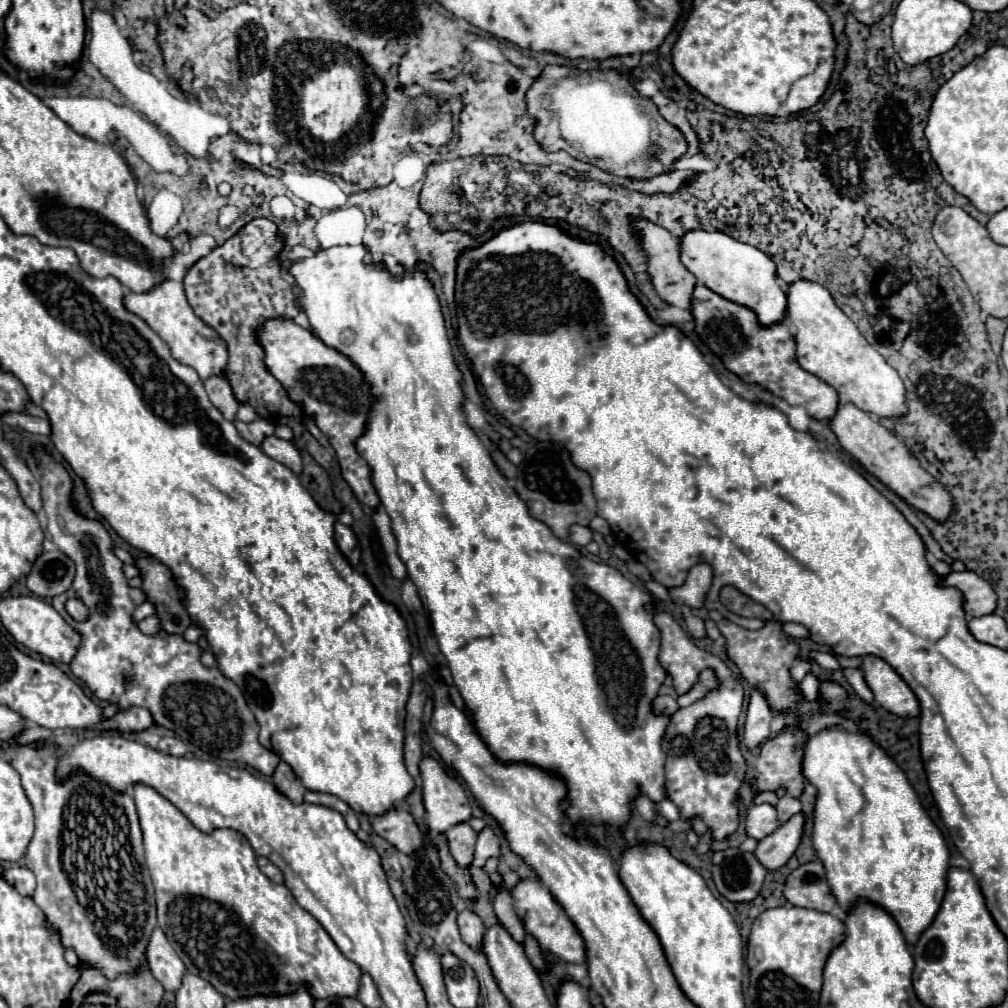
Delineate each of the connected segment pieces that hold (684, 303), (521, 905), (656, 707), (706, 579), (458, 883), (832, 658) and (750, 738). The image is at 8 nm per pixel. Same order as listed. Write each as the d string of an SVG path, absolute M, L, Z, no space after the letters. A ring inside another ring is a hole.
M645 219L635 221L633 227L641 233L641 247L643 247L645 255L647 255L647 259L649 259L651 283L653 283L655 291L659 293L659 297L663 301L667 301L669 305L691 311L691 297L693 297L693 289L697 285L697 279L681 263L681 243L679 243L679 239L673 237L667 229L659 227L659 225L651 223L651 221L645 221Z
M521 879L513 891L513 905L517 917L523 921L525 929L539 941L543 949L553 953L555 957L569 961L569 963L585 963L585 947L583 941L575 929L575 925L567 919L561 905L553 899L553 895L535 879Z
M663 695L663 697L657 697L655 701L653 701L653 713L655 715L673 715L675 711L677 711L679 707L677 707L677 701L673 699L673 697L669 697L669 695Z
M697 563L693 565L693 569L689 569L685 585L671 589L669 595L677 605L685 603L689 607L701 607L703 597L711 587L711 581L713 581L713 569L709 569L709 565L705 563Z
M437 847L437 849L439 849L439 857L441 857L443 871L455 881L455 887L457 887L459 895L461 895L463 899L465 899L465 897L469 897L469 899L477 897L477 889L475 889L475 885L473 885L473 881L471 881L469 871L463 869L463 867L459 867L459 865L451 859L447 847Z
M811 652L810 654L809 654L809 658L810 659L813 659L816 663L818 663L822 668L824 668L824 669L826 669L826 670L835 670L835 669L841 669L840 668L840 664L839 664L839 662L838 662L838 660L837 660L837 657L836 657L836 655L835 654L833 654L833 653L828 653L828 652Z
M759 691L751 693L751 701L747 707L747 721L745 721L745 745L747 749L757 749L763 741L769 739L769 723L773 719L773 713L765 701L765 697Z

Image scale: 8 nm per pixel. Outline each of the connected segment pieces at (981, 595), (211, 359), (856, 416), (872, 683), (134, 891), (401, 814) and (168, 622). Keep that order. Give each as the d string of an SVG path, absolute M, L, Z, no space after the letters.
M973 571L963 573L951 573L943 581L945 585L957 587L965 597L965 613L969 619L991 615L997 607L997 593L993 593L993 587L983 577L977 577Z
M165 279L157 285L153 285L145 293L131 291L125 295L123 303L125 303L127 311L141 317L155 333L159 333L159 337L171 347L171 355L179 363L193 367L203 381L213 375L219 375L223 371L225 361L227 361L225 341L193 313L193 309L189 307L189 303L185 299L183 285L179 281Z
M845 403L833 417L831 429L837 435L839 445L847 453L851 453L871 475L881 479L909 505L933 517L933 521L945 521L945 517L953 513L953 497L945 493L945 485L941 481L933 481L933 475L921 469L921 463L913 457L907 445L901 439L897 439L889 429L885 429L877 417L857 409L853 403Z
M875 655L863 657L863 675L875 701L897 717L919 717L919 701L895 669Z
M47 743L43 747L21 745L15 749L15 759L11 761L21 775L21 785L35 811L35 833L27 847L29 867L37 877L33 901L45 913L47 925L61 933L63 947L73 947L81 961L115 979L119 973L129 973L145 965L145 945L157 925L155 893L145 865L143 833L133 793L115 793L83 773L73 775L67 783L57 783L55 763L57 755Z
M403 807L389 809L383 815L371 817L371 827L377 835L387 839L391 845L395 845L399 851L411 855L415 849L423 845L423 835L413 821L411 813Z
M137 557L135 561L143 579L141 591L145 593L145 599L153 603L161 631L169 635L181 635L191 625L191 619L181 603L181 595L171 571L163 563L151 561L149 557Z

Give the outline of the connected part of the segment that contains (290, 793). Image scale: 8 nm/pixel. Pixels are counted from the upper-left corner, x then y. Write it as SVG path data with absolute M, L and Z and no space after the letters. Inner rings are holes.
M281 761L271 777L273 785L283 793L287 795L291 801L295 803L301 803L303 801L303 795L305 795L305 787L301 783L301 779L293 773L293 769L289 765L285 765L285 761Z

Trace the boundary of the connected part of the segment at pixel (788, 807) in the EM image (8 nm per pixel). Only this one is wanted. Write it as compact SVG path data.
M785 795L785 797L779 799L779 803L777 803L775 809L777 809L777 817L779 817L779 821L785 823L785 821L789 821L795 813L801 811L801 803L799 803L795 797Z

